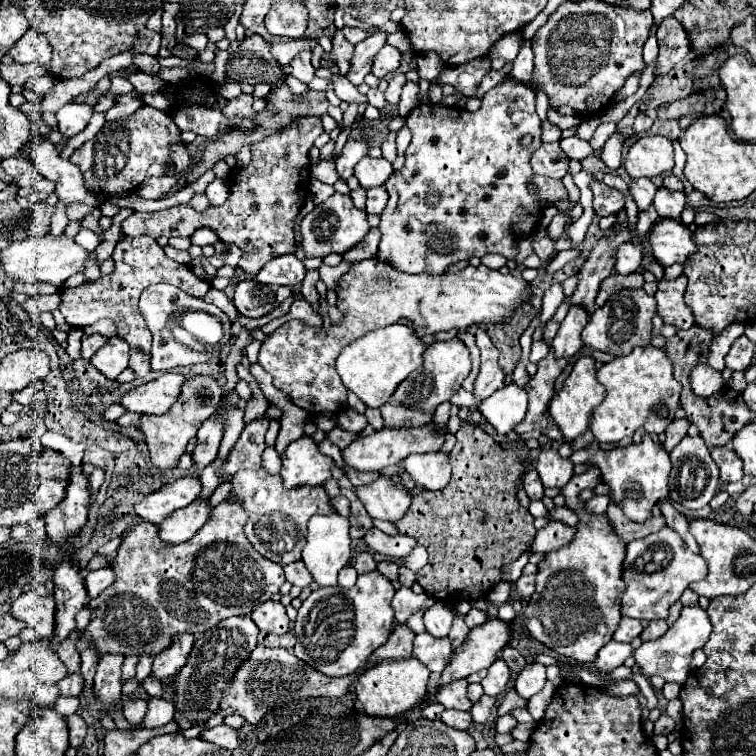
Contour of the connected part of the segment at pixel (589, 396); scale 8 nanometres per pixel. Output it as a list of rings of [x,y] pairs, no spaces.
[[[580,357],[572,367],[570,377],[564,381],[562,391],[552,399],[550,409],[548,409],[550,417],[554,419],[554,423],[558,425],[558,429],[562,431],[566,441],[574,441],[576,437],[580,437],[582,433],[586,433],[590,429],[592,413],[600,405],[600,401],[604,401],[604,395],[606,395],[606,389],[596,379],[594,359],[592,357]]]

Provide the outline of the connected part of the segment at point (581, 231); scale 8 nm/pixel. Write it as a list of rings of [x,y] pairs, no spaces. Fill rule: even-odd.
[[[588,205],[588,207],[584,207],[582,217],[568,227],[568,235],[570,235],[572,243],[574,243],[574,249],[580,249],[580,245],[582,245],[582,241],[586,237],[588,225],[592,223],[592,219],[594,219],[594,209],[592,209],[592,205]]]

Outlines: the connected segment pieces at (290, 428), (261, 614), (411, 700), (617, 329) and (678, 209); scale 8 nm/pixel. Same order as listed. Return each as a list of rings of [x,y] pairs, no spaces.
[[[258,363],[250,367],[250,373],[258,381],[258,385],[264,391],[266,399],[282,411],[280,433],[278,433],[278,439],[276,439],[276,445],[274,445],[274,449],[278,451],[278,455],[282,455],[292,441],[296,441],[296,439],[300,439],[304,435],[304,425],[306,425],[308,413],[304,409],[300,409],[298,405],[294,405],[280,389],[276,389],[272,385],[270,373],[266,373]]]
[[[266,601],[266,605],[256,607],[250,617],[258,625],[258,629],[270,631],[274,635],[284,635],[290,625],[286,609],[280,601]]]
[[[414,657],[404,661],[386,661],[360,675],[356,683],[356,697],[358,701],[362,701],[366,715],[394,719],[422,703],[428,693],[428,679],[430,669],[426,665],[420,665],[420,661],[416,661]]]
[[[624,289],[612,295],[604,307],[598,307],[588,325],[582,331],[582,341],[594,351],[608,355],[628,355],[636,345],[650,345],[652,341],[652,317],[656,315],[656,299],[646,295],[644,289]]]
[[[660,187],[654,197],[654,207],[662,219],[680,219],[684,205],[686,205],[684,193],[672,193],[664,187]]]

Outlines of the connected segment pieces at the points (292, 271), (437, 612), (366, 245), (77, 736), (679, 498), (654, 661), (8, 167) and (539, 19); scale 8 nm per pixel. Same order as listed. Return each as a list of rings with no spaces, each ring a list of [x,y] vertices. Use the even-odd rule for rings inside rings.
[[[280,255],[272,261],[268,261],[268,265],[264,265],[258,275],[256,281],[260,283],[268,283],[268,285],[296,285],[304,279],[306,269],[302,265],[302,261],[298,261],[294,255]]]
[[[436,601],[434,607],[430,607],[426,613],[424,613],[424,625],[426,625],[426,631],[432,635],[432,637],[448,637],[450,629],[452,629],[452,619],[454,619],[454,613],[450,607],[446,607],[444,603]]]
[[[372,227],[370,233],[368,233],[356,247],[352,247],[348,253],[342,255],[344,261],[348,261],[348,263],[356,263],[356,261],[362,261],[362,259],[372,259],[372,257],[376,257],[380,237],[382,237],[380,229],[378,229],[378,227]]]
[[[70,715],[66,717],[66,723],[68,723],[68,731],[70,731],[70,745],[72,747],[80,747],[84,737],[86,737],[86,723],[80,715]]]
[[[686,435],[670,453],[672,471],[670,471],[670,499],[684,505],[686,509],[702,509],[710,503],[718,489],[718,467],[710,457],[710,449],[700,435]]]
[[[690,605],[690,607],[684,607],[682,609],[682,615],[680,619],[666,631],[666,635],[662,635],[660,639],[654,639],[654,641],[648,641],[648,643],[642,643],[636,651],[634,651],[634,659],[636,659],[636,665],[640,669],[640,673],[644,677],[654,677],[654,675],[660,675],[662,679],[666,681],[676,681],[676,683],[684,683],[688,673],[690,673],[690,661],[692,661],[692,653],[700,647],[704,647],[704,643],[708,641],[710,637],[710,631],[712,631],[712,625],[710,625],[710,619],[706,615],[704,609],[700,609],[700,605]]]
[[[12,157],[8,161],[2,161],[2,169],[8,177],[12,177],[20,187],[40,191],[40,193],[52,193],[52,183],[46,177],[40,177],[36,173],[36,165],[32,165],[30,157]]]
[[[540,13],[540,15],[536,15],[522,31],[520,31],[520,35],[522,35],[522,39],[532,39],[534,37],[534,33],[546,23],[546,19],[548,19],[550,15],[546,15],[546,13]]]

